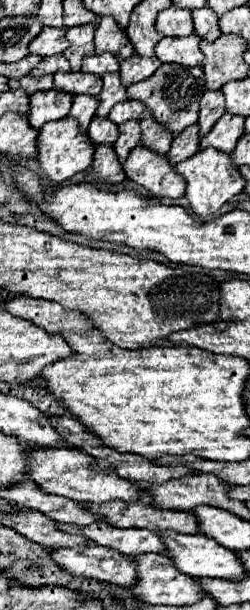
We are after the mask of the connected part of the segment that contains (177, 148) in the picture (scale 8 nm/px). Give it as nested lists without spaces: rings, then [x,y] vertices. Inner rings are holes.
[[[193,124],[175,136],[167,158],[171,164],[179,164],[189,156],[193,156],[197,150],[199,150],[199,126]]]

